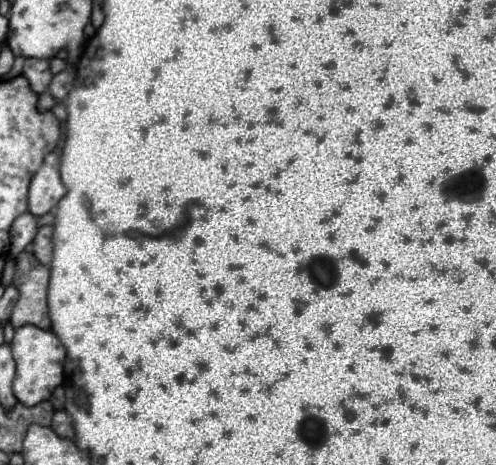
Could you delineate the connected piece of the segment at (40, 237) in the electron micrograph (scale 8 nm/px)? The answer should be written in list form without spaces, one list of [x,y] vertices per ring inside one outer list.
[[[50,225],[38,229],[38,235],[34,237],[32,247],[34,247],[32,251],[34,251],[36,259],[42,265],[48,265],[52,261],[52,227]]]

